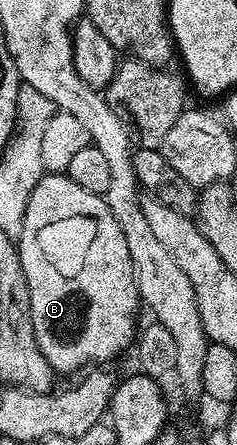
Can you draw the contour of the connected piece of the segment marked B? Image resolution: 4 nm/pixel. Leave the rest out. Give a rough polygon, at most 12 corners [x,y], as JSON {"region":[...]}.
{"region":[[46,172],[19,249],[54,372],[134,345],[137,281],[102,195]]}

